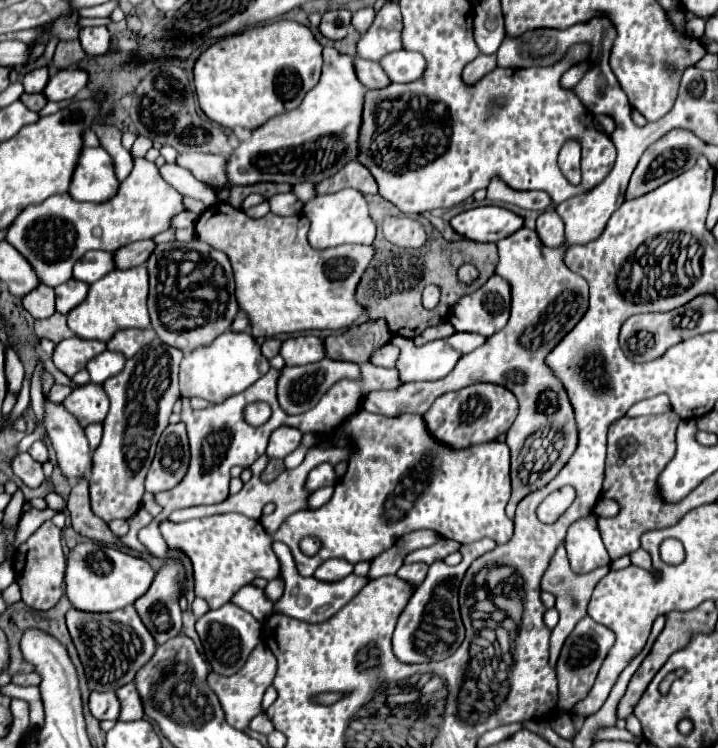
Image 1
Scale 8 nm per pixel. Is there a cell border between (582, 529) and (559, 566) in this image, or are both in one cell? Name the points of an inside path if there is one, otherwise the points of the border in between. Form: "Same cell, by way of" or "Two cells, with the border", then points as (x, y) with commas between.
Two cells, with the border (564, 544), (567, 556), (569, 557), (569, 564), (571, 564), (571, 570), (575, 574), (584, 576), (586, 573), (592, 572), (601, 566), (610, 565)

